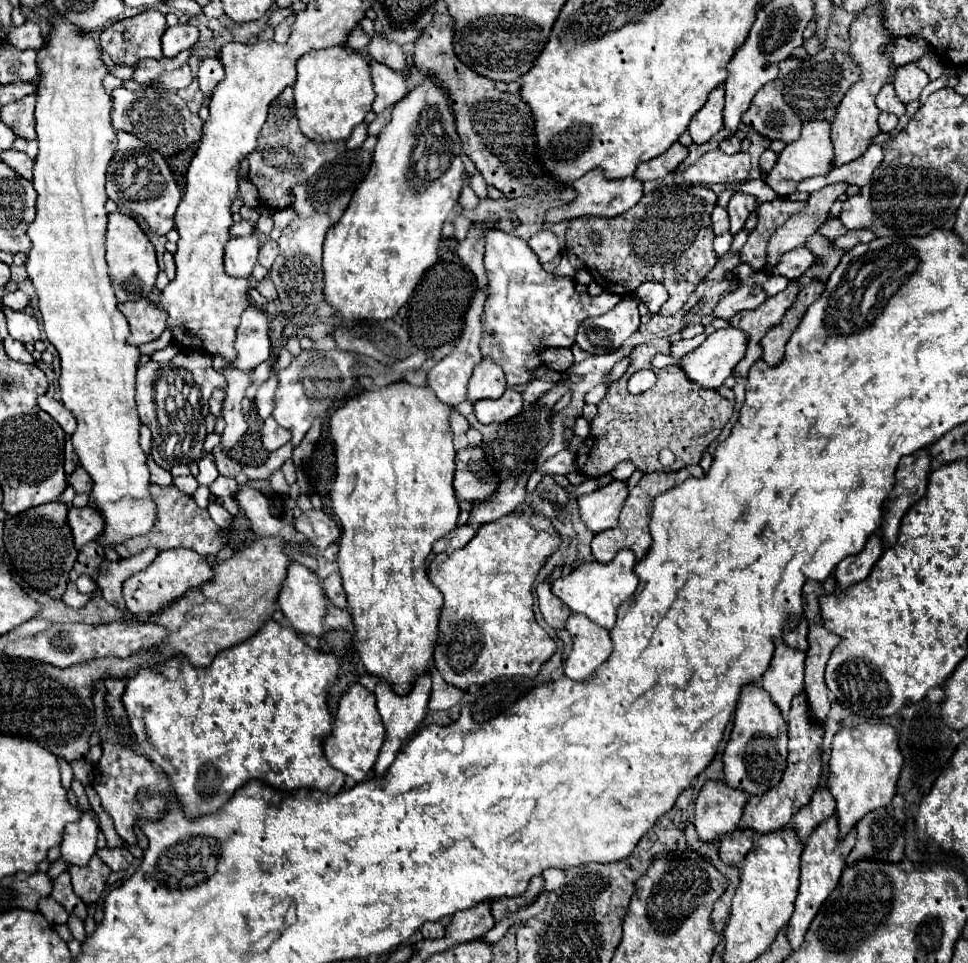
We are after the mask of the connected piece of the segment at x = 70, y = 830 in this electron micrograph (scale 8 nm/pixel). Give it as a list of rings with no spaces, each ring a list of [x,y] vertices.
[[[83,813],[81,821],[69,823],[63,831],[61,841],[61,859],[67,865],[87,865],[91,855],[95,855],[99,827],[93,819],[93,813]]]

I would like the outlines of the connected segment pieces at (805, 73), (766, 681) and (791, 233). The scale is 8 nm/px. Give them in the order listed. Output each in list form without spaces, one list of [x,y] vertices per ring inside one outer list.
[[[821,49],[817,55],[801,61],[801,65],[785,79],[783,97],[801,119],[827,119],[833,121],[835,109],[845,91],[859,79],[859,67],[847,53],[837,49]]]
[[[777,643],[769,669],[763,673],[761,687],[769,693],[771,701],[781,709],[783,717],[791,707],[791,699],[803,691],[803,661],[805,653]]]
[[[833,183],[833,185],[827,185],[827,187],[811,193],[805,209],[795,213],[769,239],[767,267],[765,269],[775,267],[783,253],[787,253],[795,247],[803,247],[807,237],[811,237],[827,221],[827,213],[831,209],[831,205],[847,191],[847,187],[849,187],[849,183]]]

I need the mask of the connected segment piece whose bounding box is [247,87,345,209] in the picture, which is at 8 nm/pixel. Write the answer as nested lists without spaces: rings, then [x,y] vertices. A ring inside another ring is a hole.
[[[293,87],[283,89],[283,93],[273,101],[269,121],[265,121],[257,149],[247,155],[249,159],[249,181],[257,187],[259,199],[265,207],[285,209],[293,203],[293,185],[305,183],[323,163],[335,159],[345,151],[345,143],[315,143],[307,141],[303,133],[299,133],[299,125],[295,121],[295,103],[293,103]]]

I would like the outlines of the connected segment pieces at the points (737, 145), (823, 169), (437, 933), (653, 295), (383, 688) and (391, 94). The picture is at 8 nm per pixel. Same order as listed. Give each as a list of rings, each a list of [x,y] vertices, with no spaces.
[[[727,137],[725,141],[721,141],[721,145],[719,145],[721,149],[723,149],[723,153],[727,153],[727,155],[733,155],[733,153],[737,153],[737,151],[741,151],[741,139],[739,137]]]
[[[805,121],[799,139],[787,143],[787,147],[779,153],[777,165],[767,173],[767,185],[777,195],[789,195],[797,189],[799,181],[815,175],[827,175],[833,169],[835,151],[829,137],[829,129],[831,129],[831,123],[827,121]]]
[[[425,923],[421,927],[421,933],[425,939],[439,939],[445,935],[445,927],[441,923]]]
[[[641,283],[641,287],[637,289],[637,295],[641,297],[641,301],[647,305],[647,309],[651,313],[657,313],[661,309],[661,305],[667,301],[667,289],[661,283]]]
[[[421,675],[421,677],[415,681],[411,693],[405,695],[405,697],[395,695],[387,683],[383,683],[383,681],[377,683],[377,689],[375,689],[377,709],[379,709],[381,717],[383,717],[383,725],[385,725],[387,735],[385,735],[385,743],[383,743],[383,747],[381,747],[379,759],[377,759],[375,767],[373,767],[375,777],[383,777],[383,775],[387,773],[387,769],[389,769],[389,765],[393,763],[393,759],[395,759],[395,755],[397,755],[401,743],[403,743],[411,733],[415,733],[417,727],[423,723],[423,719],[425,719],[425,715],[427,715],[427,697],[429,697],[429,691],[431,691],[431,679],[429,679],[429,675]]]
[[[371,59],[369,65],[371,65],[371,81],[377,95],[373,103],[373,111],[381,113],[387,107],[399,103],[407,95],[407,83],[401,73],[395,73],[393,69],[389,69],[379,61]]]

